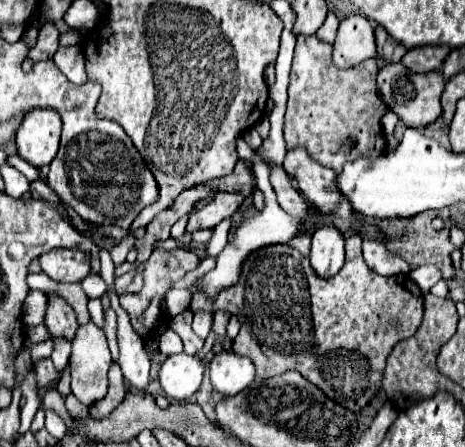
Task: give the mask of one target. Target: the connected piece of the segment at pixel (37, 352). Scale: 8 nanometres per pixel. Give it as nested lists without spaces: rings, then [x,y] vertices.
[[[43,341],[30,347],[32,367],[41,359],[48,359],[52,351],[52,341]]]

